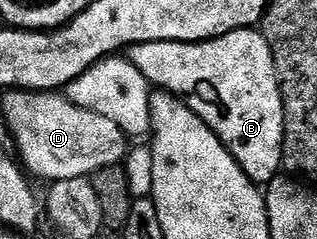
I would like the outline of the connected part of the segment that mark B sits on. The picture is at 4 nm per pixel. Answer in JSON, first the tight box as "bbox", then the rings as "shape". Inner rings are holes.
{"bbox":[129,28,286,187],"shape":[[[249,28],[238,29],[220,37],[214,37],[212,41],[154,41],[144,45],[131,46],[129,57],[137,67],[137,71],[141,71],[143,78],[152,86],[168,93],[174,93],[176,97],[186,101],[187,106],[199,116],[200,122],[206,125],[210,132],[219,136],[223,148],[231,152],[231,157],[239,164],[240,169],[245,171],[245,175],[250,181],[260,187],[265,187],[273,178],[280,176],[283,169],[283,125],[286,123],[286,117],[283,114],[283,92],[279,90],[279,76],[275,73],[275,60],[271,54],[271,48],[262,32]]]}

